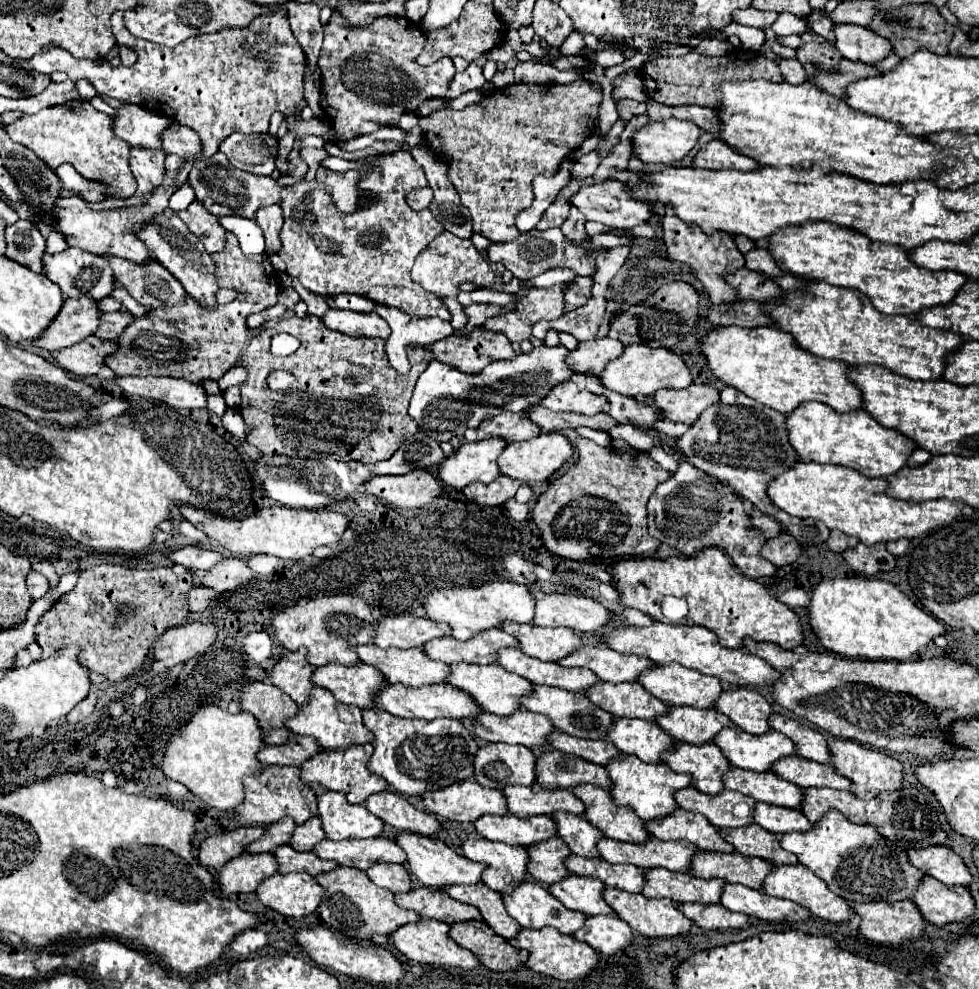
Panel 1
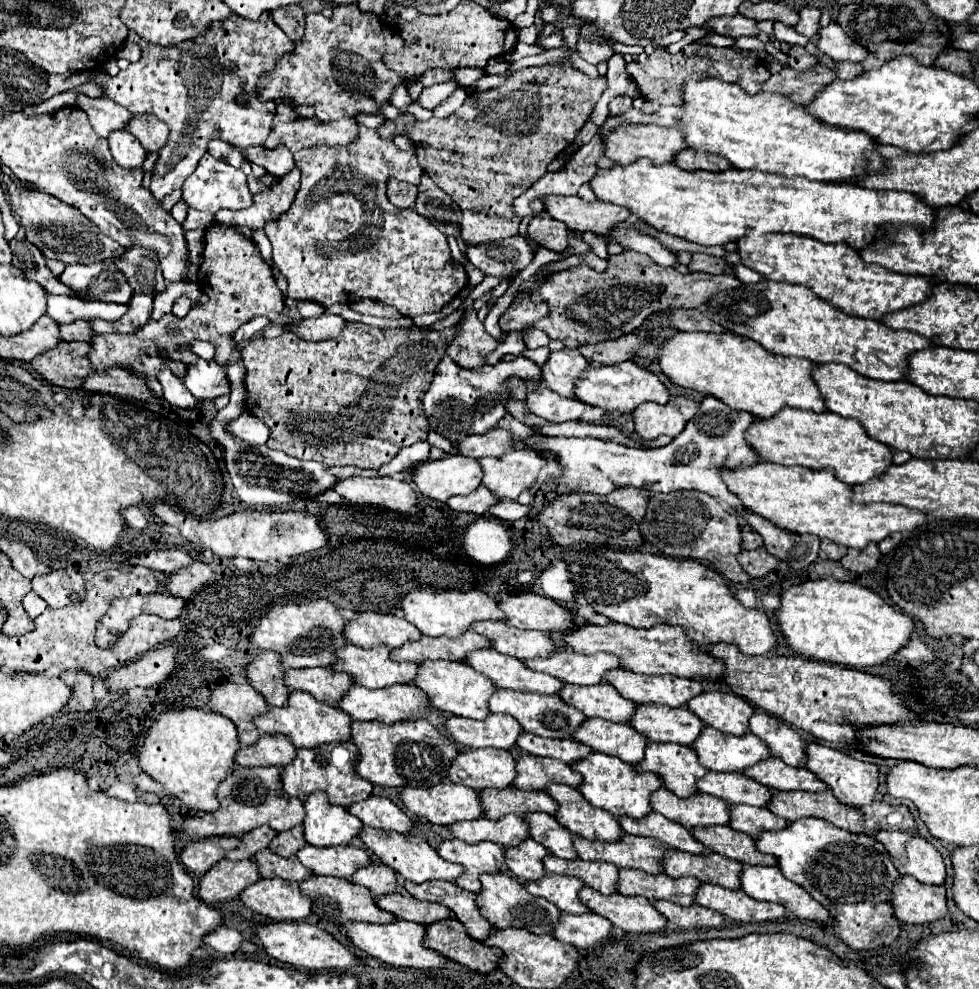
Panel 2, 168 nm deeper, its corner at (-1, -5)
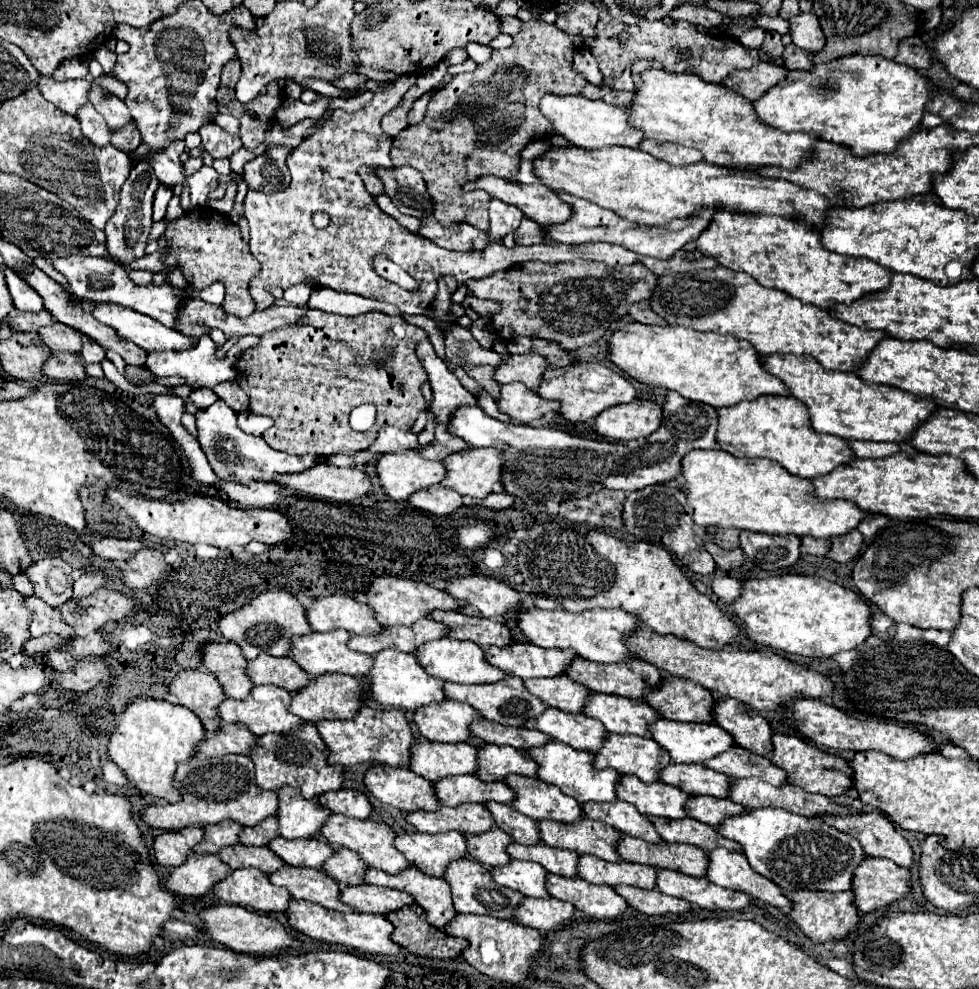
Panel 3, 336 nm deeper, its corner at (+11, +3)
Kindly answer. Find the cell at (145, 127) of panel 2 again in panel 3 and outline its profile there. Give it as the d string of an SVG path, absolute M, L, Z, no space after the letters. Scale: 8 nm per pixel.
M92 84L90 102L92 102L92 106L98 110L98 114L104 116L106 124L108 124L112 130L122 130L122 128L126 128L128 124L132 124L132 116L130 116L130 112L128 112L126 102L120 100L118 96L110 94L108 90L98 88L98 86Z

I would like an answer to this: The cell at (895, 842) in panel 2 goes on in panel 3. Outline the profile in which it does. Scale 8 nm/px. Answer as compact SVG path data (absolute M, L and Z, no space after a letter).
M878 812L856 816L822 816L826 824L852 834L860 840L862 850L874 858L888 858L898 866L910 868L914 862L912 846L896 832L896 826Z

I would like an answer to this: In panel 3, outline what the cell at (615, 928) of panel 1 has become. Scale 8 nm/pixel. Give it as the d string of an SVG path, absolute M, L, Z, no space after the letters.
M524 898L516 910L516 920L540 932L554 932L574 920L576 908L556 898Z

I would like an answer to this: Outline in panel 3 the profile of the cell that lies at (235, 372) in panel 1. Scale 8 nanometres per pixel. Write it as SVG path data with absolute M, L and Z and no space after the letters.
M208 388L194 390L189 398L198 409L206 409L219 399L218 396Z

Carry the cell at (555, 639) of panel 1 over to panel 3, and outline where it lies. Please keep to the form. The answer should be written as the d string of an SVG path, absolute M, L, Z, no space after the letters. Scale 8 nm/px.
M432 612L432 618L450 626L450 636L458 640L470 640L476 642L482 648L490 646L508 646L512 644L512 634L502 622L494 622L490 618L476 618L466 616L462 612Z

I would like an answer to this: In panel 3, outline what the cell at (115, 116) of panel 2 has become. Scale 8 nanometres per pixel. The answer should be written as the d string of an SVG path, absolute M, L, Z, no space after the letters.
M42 76L40 78L40 92L42 96L58 106L62 112L68 112L70 116L76 116L76 112L88 102L88 92L90 92L92 82L88 80L66 80L66 82L56 82L52 78Z

